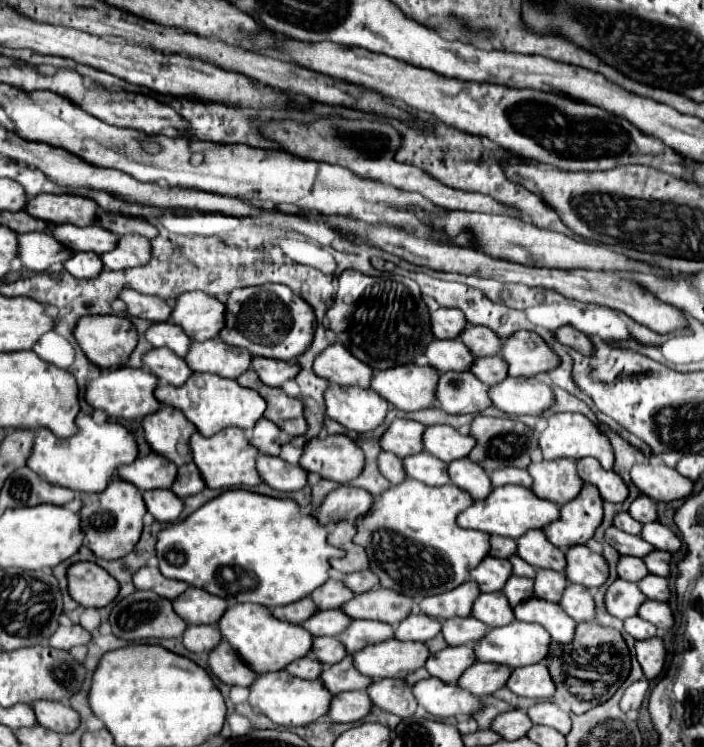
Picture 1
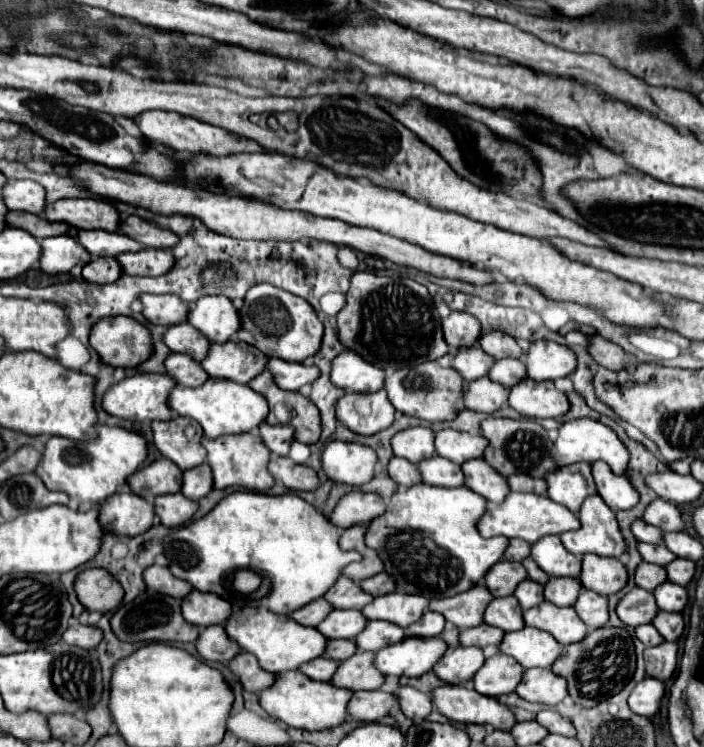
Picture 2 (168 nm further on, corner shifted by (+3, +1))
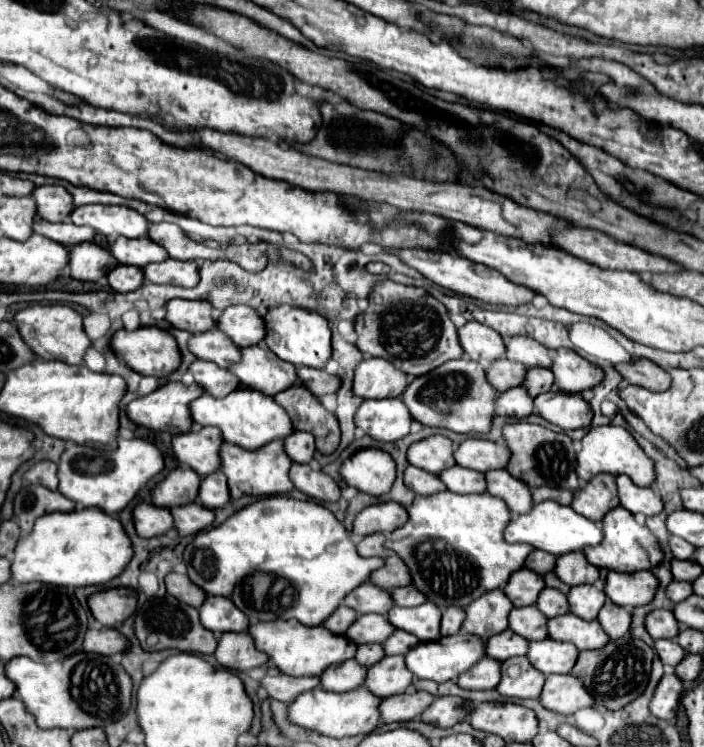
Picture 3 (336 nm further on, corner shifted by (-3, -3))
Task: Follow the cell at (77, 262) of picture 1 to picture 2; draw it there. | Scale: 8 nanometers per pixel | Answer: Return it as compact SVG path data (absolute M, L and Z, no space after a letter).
M93 258L93 262L89 262L81 274L87 282L111 284L123 274L123 270L117 266L117 258Z

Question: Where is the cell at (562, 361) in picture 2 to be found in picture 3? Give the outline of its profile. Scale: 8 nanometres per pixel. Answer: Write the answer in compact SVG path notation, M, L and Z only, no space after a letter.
M559 348L555 352L551 372L555 376L555 386L563 392L581 392L593 388L603 378L599 366L581 358L569 348Z

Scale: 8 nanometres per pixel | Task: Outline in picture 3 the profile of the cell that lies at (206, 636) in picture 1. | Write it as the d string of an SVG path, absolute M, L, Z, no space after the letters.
M225 632L219 638L215 658L223 668L229 670L249 670L263 666L267 656L255 650L249 632Z

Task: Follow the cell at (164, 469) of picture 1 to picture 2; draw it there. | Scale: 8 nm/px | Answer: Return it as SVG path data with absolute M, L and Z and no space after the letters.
M159 458L153 464L131 474L127 482L137 496L145 500L153 500L161 494L181 492L181 474L183 470L177 468L175 462L167 458Z

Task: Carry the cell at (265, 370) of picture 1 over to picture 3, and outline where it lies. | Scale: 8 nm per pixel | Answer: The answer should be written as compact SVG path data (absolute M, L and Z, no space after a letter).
M299 366L297 376L299 376L299 382L315 396L333 394L333 392L337 392L337 388L341 384L341 380L337 376L331 376L325 370L307 368L307 366Z

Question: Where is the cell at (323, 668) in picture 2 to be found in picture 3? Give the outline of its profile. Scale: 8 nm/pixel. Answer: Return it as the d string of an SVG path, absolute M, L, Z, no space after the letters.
M345 660L339 664L333 664L329 668L325 668L319 674L319 682L323 690L331 690L331 692L343 692L343 690L351 690L363 684L363 674L367 668L357 666L355 660Z

